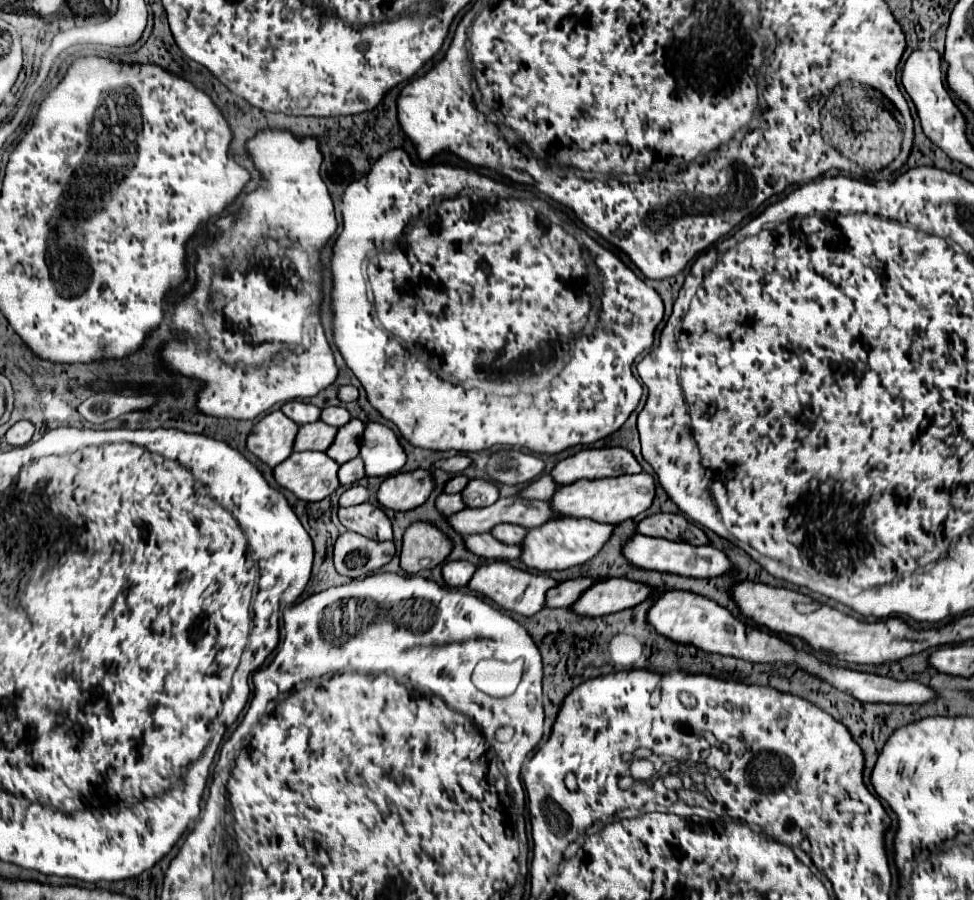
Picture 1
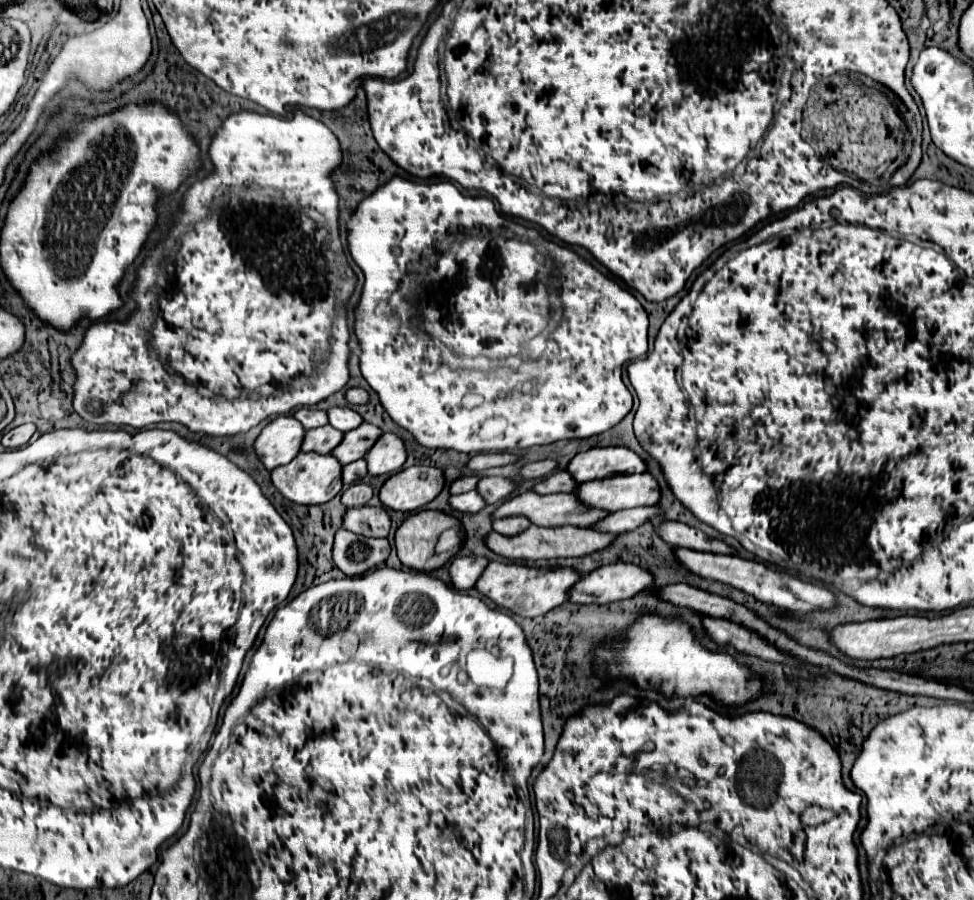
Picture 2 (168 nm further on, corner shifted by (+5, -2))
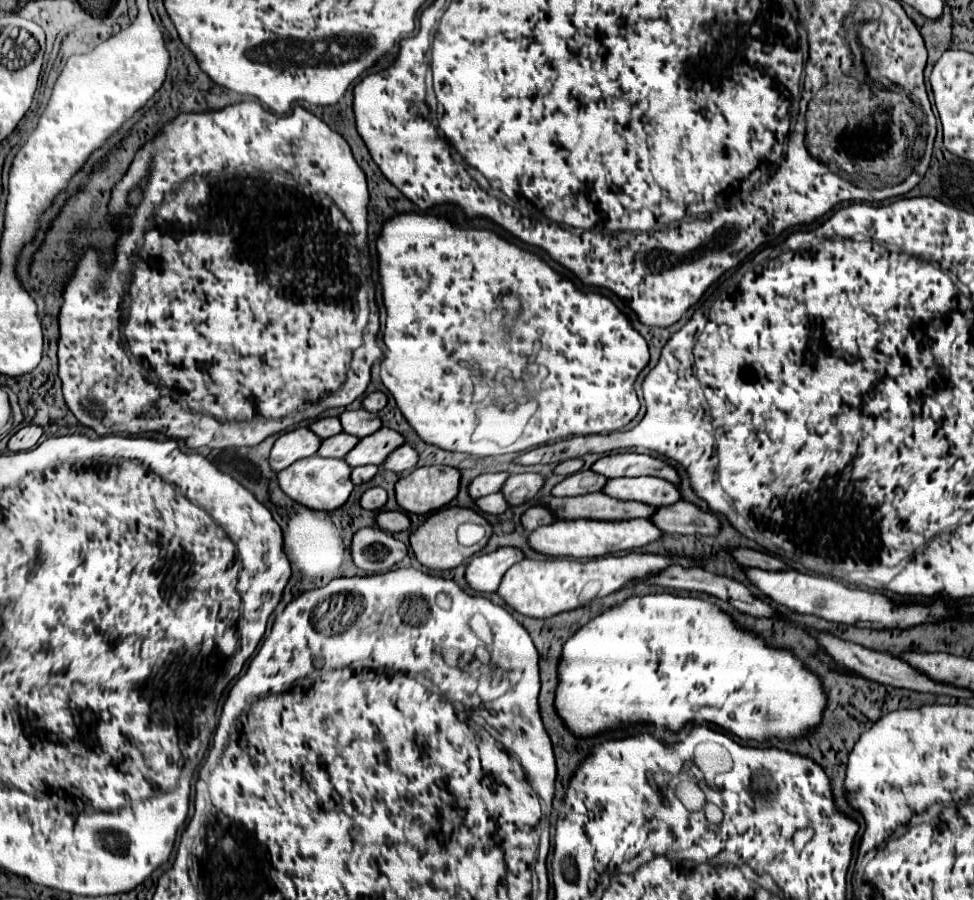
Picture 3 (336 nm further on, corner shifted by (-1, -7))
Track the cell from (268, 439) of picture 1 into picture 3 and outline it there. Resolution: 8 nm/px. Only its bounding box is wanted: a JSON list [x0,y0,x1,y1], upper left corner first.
[271,428,321,472]

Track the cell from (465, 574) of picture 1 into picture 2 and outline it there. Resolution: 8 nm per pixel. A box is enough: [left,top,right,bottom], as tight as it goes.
[449,557,489,591]

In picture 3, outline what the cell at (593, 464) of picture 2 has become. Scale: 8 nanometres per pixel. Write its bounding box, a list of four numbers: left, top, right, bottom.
[591,452,681,484]

